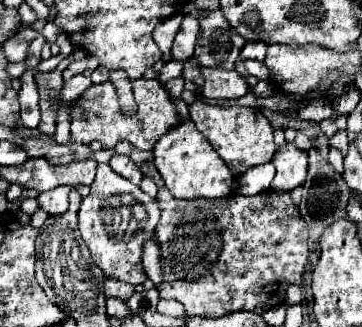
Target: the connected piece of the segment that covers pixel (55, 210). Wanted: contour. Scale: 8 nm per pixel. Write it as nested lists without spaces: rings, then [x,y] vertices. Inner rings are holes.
[[[58,186],[54,190],[48,190],[42,192],[38,196],[38,202],[40,202],[40,208],[46,210],[50,216],[58,216],[58,214],[64,214],[68,210],[69,200],[68,194],[70,194],[72,188],[68,186]]]

